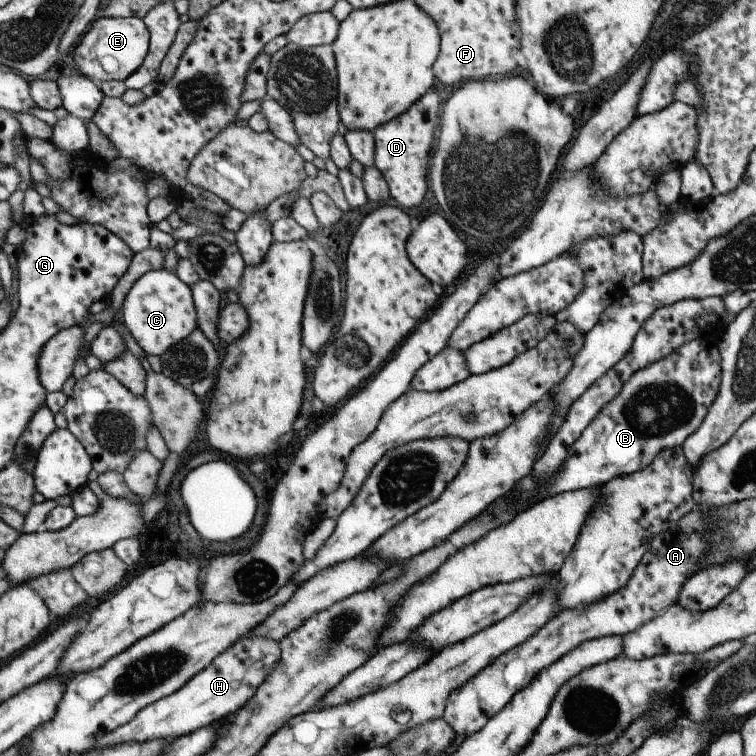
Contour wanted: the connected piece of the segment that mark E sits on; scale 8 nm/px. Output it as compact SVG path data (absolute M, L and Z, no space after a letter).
M99 17L91 22L79 45L74 47L73 62L76 72L99 86L105 80L125 80L141 66L148 51L148 32L141 19L125 17Z

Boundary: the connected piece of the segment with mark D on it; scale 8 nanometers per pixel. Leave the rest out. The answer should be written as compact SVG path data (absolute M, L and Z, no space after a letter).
M427 91L405 112L372 130L374 167L385 179L390 197L399 204L399 207L415 208L423 202L423 196L429 192L426 180L428 158L431 156L433 128L438 125L441 109L439 96L435 92Z

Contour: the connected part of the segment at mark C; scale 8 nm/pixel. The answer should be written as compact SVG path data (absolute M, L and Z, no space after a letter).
M163 268L146 272L133 283L123 299L119 314L120 322L145 356L153 354L160 357L168 348L187 338L197 327L190 288L175 273Z

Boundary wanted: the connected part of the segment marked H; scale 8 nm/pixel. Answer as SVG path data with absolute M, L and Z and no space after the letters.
M263 636L238 639L227 651L214 658L205 668L194 674L181 688L165 698L143 707L124 725L119 725L95 741L89 750L112 747L113 744L153 739L173 739L191 731L213 725L215 720L226 718L244 706L257 686L265 680L280 657L278 642Z

